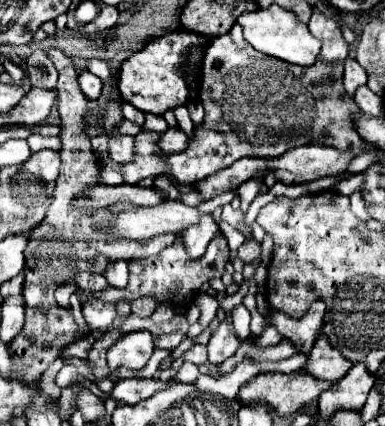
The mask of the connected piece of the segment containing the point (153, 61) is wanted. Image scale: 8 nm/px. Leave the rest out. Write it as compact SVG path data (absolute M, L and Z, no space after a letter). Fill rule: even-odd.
M175 30L151 40L143 50L131 54L123 62L117 76L117 88L121 92L121 100L137 106L141 112L151 112L151 114L163 114L167 108L187 104L189 94L195 94L195 90L189 92L191 78L187 76L187 48L193 44L207 44L207 42L209 38L183 30Z

